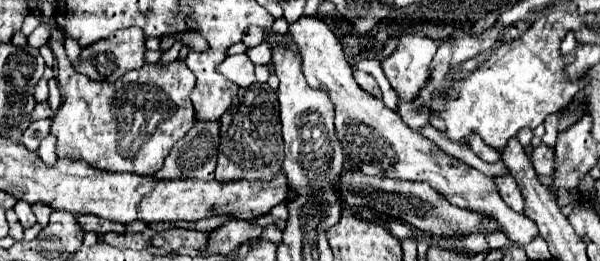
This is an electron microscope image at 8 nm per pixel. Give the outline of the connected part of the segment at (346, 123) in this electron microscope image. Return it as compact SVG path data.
M300 18L298 22L290 24L290 38L298 44L302 54L302 68L304 76L310 82L310 86L326 90L336 106L336 134L342 142L344 152L350 156L352 164L362 170L368 176L386 176L386 178L400 178L400 180L414 180L414 182L428 182L432 188L436 188L442 196L446 196L452 204L460 208L470 208L480 214L488 214L496 218L504 234L520 244L530 242L534 236L538 236L536 226L524 216L514 210L510 210L490 176L474 170L472 166L444 154L440 148L436 148L430 140L426 140L422 134L410 130L402 118L390 110L382 100L366 94L352 76L352 68L348 66L342 46L328 28L326 22L318 18Z

